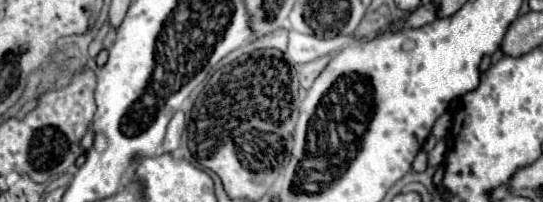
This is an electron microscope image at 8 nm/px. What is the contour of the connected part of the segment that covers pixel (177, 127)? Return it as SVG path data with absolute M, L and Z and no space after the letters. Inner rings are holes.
M175 112L171 122L169 122L169 126L167 126L167 134L165 134L165 140L163 140L163 150L165 152L173 152L179 146L183 128L185 128L185 114Z

